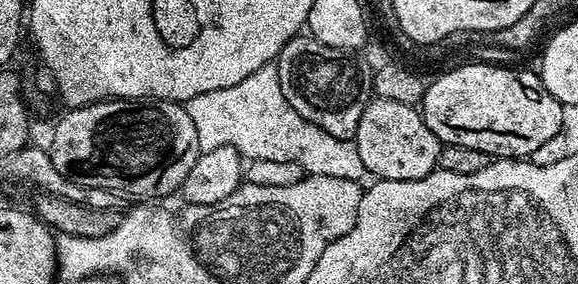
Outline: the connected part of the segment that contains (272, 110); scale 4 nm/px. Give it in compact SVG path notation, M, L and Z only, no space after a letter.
M275 64L258 67L254 75L246 75L246 79L234 83L234 87L206 91L206 95L198 95L186 102L186 108L194 122L194 131L198 131L201 153L229 145L249 162L273 161L276 165L284 165L287 161L296 161L305 174L334 175L351 181L360 181L365 176L355 140L343 141L322 131L322 127L302 119L302 115L286 103Z

